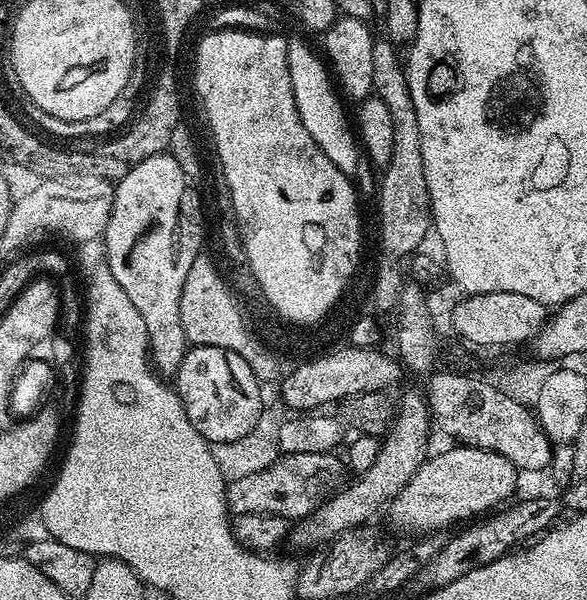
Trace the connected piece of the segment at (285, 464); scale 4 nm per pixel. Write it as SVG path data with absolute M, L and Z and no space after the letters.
M282 454L281 459L274 461L270 467L262 469L256 469L248 473L241 473L238 479L230 478L228 480L225 489L225 502L228 510L232 512L234 516L242 515L242 517L248 517L251 514L269 514L278 515L281 518L285 518L288 521L304 520L306 517L312 516L313 510L311 509L311 499L313 495L305 495L305 493L313 493L313 491L307 491L307 489L313 489L313 483L317 477L317 471L295 471L297 465L303 465L305 469L309 467L323 467L319 465L317 461L307 461L303 463L305 459L299 459L295 461L294 455Z

